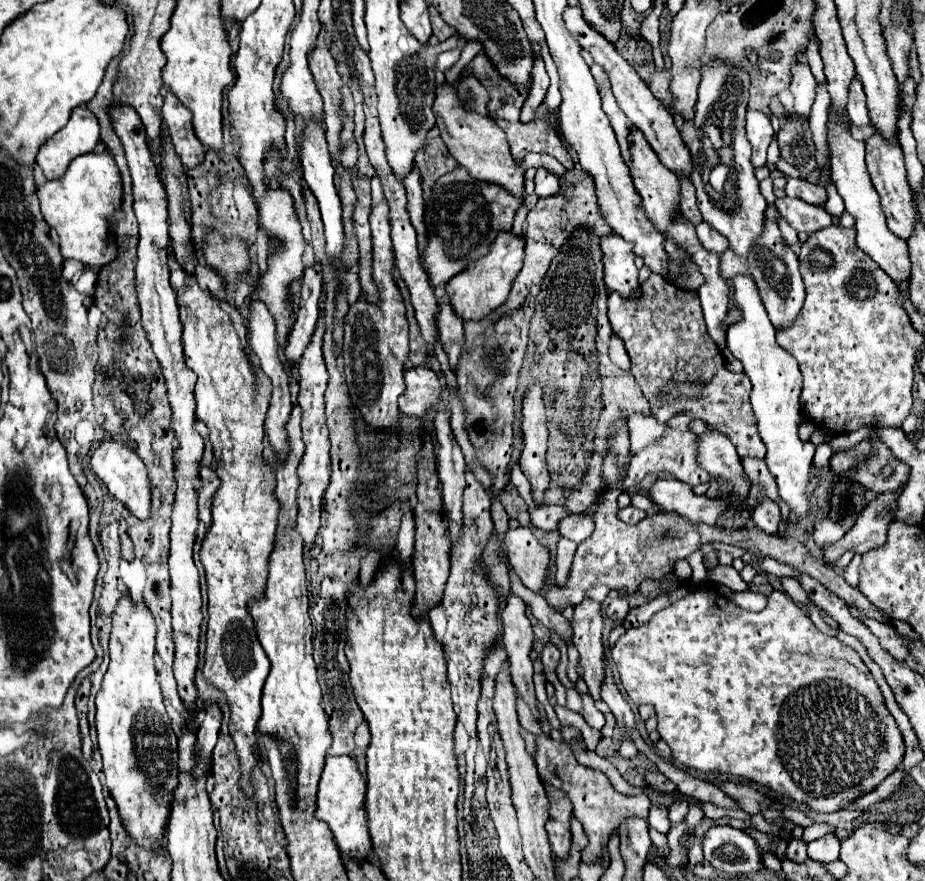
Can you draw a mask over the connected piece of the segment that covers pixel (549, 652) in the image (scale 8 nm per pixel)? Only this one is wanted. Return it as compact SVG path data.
M545 644L543 652L541 652L541 662L543 662L543 668L545 668L545 670L555 672L557 666L559 666L559 650L557 650L557 646Z

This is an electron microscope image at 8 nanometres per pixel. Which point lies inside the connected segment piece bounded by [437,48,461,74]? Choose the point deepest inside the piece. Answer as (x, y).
(447, 59)

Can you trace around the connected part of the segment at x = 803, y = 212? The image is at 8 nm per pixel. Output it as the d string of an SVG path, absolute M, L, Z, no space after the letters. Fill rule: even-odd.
M777 198L775 206L797 232L817 232L819 228L831 226L833 222L833 218L821 206L807 204L799 198Z

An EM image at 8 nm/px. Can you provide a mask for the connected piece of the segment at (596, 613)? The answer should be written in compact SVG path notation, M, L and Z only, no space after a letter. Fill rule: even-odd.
M583 600L575 606L575 626L573 626L573 644L581 654L583 680L587 682L589 694L599 702L601 688L605 682L605 662L603 662L603 618L601 606L593 600Z

